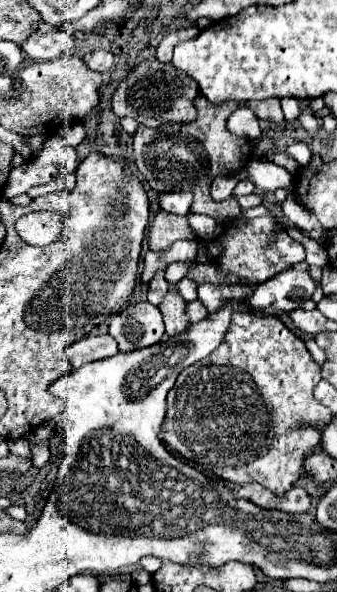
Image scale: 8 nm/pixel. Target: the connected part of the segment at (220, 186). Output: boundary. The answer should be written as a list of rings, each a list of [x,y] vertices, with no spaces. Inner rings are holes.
[[[235,173],[231,177],[217,177],[217,181],[213,181],[211,185],[211,197],[215,201],[223,201],[229,199],[233,193],[233,187],[237,185],[237,181],[245,179],[245,173]]]

